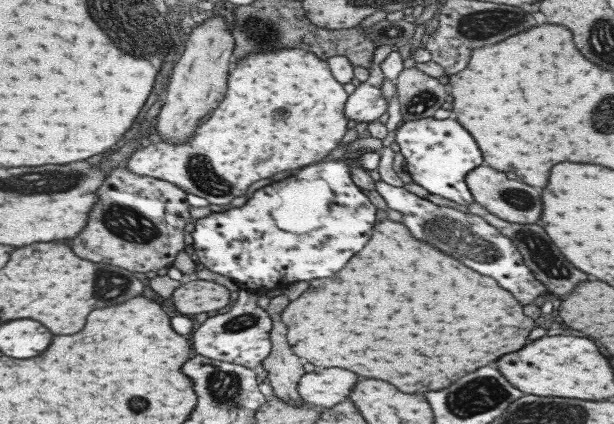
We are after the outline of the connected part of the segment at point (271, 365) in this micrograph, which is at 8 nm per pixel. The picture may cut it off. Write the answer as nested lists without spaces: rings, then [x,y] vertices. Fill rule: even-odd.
[[[281,294],[270,298],[264,308],[271,321],[269,331],[271,352],[265,356],[265,360],[261,360],[259,368],[267,371],[266,377],[272,388],[273,397],[286,402],[286,405],[297,406],[303,403],[296,391],[296,386],[304,371],[299,358],[293,354],[292,350],[289,350],[285,326],[279,320],[285,304],[287,304],[287,298]]]

